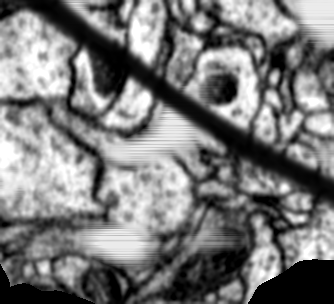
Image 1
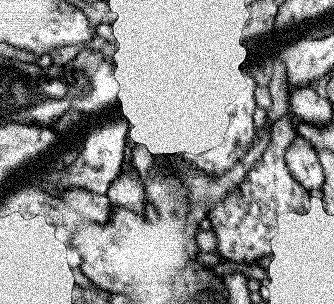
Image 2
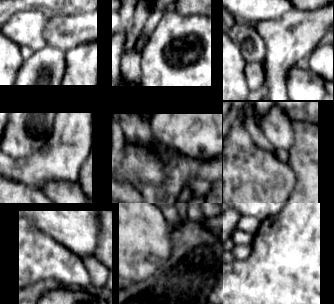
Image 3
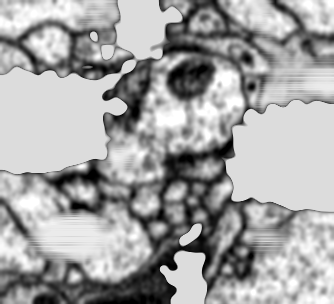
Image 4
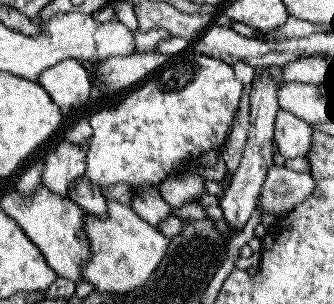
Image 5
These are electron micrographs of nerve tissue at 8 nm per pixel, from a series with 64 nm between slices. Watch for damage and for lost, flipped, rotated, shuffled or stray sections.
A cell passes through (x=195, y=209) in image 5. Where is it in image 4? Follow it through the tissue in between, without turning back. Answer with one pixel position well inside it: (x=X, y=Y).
(x=176, y=214)

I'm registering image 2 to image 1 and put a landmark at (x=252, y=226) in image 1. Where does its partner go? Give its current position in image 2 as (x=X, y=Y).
(x=222, y=297)

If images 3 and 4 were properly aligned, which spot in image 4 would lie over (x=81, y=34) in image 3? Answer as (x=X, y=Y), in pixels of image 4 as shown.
(x=93, y=52)

